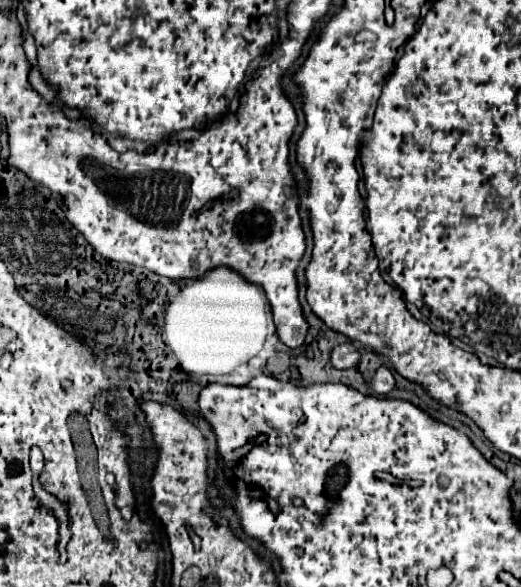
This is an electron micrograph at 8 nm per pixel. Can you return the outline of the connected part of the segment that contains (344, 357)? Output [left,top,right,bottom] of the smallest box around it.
[330,343,360,369]

